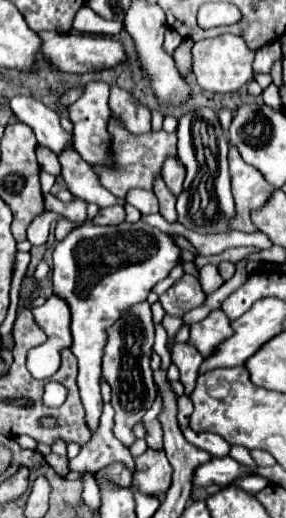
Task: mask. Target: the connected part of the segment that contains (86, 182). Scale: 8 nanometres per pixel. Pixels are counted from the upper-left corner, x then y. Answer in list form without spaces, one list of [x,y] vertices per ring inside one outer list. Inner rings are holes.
[[[71,146],[63,148],[63,152],[59,154],[59,164],[61,164],[61,176],[65,178],[69,192],[73,192],[75,196],[83,198],[85,202],[97,204],[99,208],[113,204],[125,206],[125,200],[115,200],[99,184],[99,178],[93,172],[93,168],[87,162],[83,162],[83,158]]]

